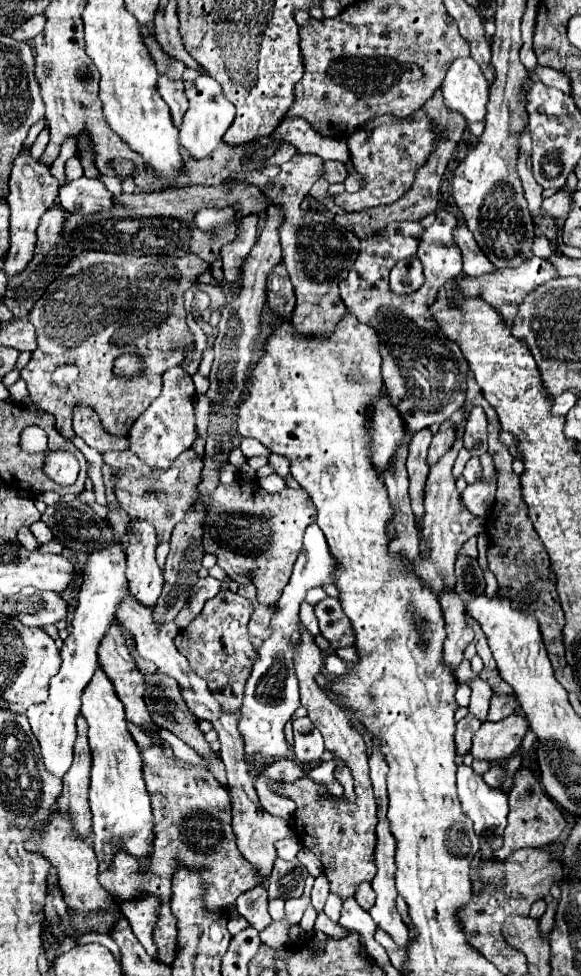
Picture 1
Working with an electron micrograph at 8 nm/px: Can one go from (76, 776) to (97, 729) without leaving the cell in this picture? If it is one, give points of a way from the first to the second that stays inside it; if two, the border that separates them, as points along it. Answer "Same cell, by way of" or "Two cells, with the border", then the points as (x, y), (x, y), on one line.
Two cells, with the border (81, 713), (88, 725), (89, 753), (92, 755), (89, 785), (89, 803), (92, 813), (92, 835), (90, 838)

